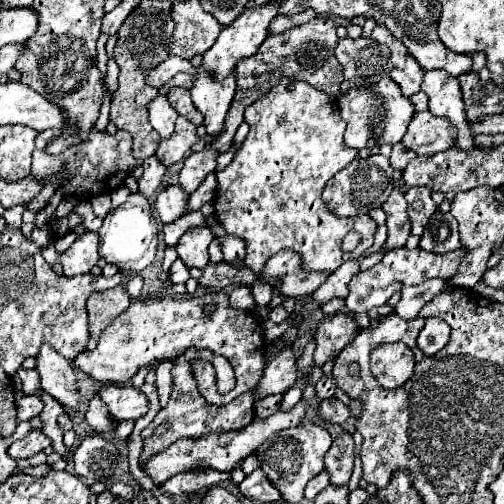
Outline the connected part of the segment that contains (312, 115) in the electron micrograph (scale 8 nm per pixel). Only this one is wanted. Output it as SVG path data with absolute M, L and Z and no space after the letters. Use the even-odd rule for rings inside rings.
M283 78L275 90L269 90L263 94L263 98L259 98L259 102L247 106L245 122L249 124L249 134L233 162L217 172L219 188L215 198L215 216L219 224L227 230L227 234L247 242L245 266L261 272L267 258L285 248L301 254L303 268L317 272L333 272L343 262L359 258L373 244L377 224L367 214L361 218L339 218L331 214L321 200L321 190L327 180L335 172L343 170L359 154L355 148L347 148L343 144L345 122L337 110L335 98L315 90L313 86L307 86L307 82L287 82L287 78ZM351 230L361 234L361 242L353 252L343 252L341 242Z

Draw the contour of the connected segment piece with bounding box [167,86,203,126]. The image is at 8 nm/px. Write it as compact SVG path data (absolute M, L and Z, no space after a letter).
M173 86L169 88L169 102L171 106L181 114L181 116L187 116L193 124L203 124L203 114L195 108L191 96L189 96L189 90L187 88L181 88L181 86Z

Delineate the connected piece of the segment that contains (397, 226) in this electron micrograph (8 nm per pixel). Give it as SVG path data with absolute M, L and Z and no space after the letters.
M399 186L393 188L389 198L383 202L381 210L387 214L387 242L383 244L383 250L393 250L393 248L403 248L409 234L411 234L411 224L407 216L407 202L403 198L403 192Z

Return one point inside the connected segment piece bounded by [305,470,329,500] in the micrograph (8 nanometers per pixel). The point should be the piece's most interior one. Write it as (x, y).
(321, 480)

